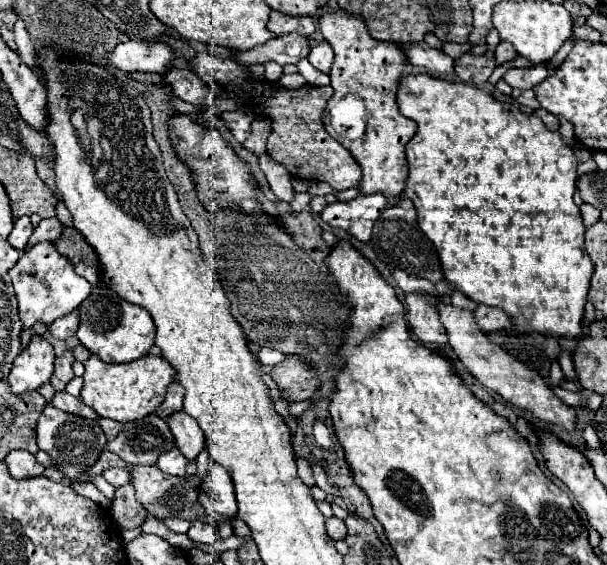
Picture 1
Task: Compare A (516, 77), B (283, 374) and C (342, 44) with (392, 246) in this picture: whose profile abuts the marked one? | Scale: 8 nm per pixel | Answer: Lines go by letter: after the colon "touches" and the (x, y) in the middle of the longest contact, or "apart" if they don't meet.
A: apart
B: apart
C: touches (397, 199)

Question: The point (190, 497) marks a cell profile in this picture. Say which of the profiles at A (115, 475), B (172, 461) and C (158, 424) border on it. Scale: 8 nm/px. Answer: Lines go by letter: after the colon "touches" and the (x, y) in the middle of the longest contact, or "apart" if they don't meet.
A: touches (129, 474)
B: touches (168, 473)
C: touches (142, 464)

